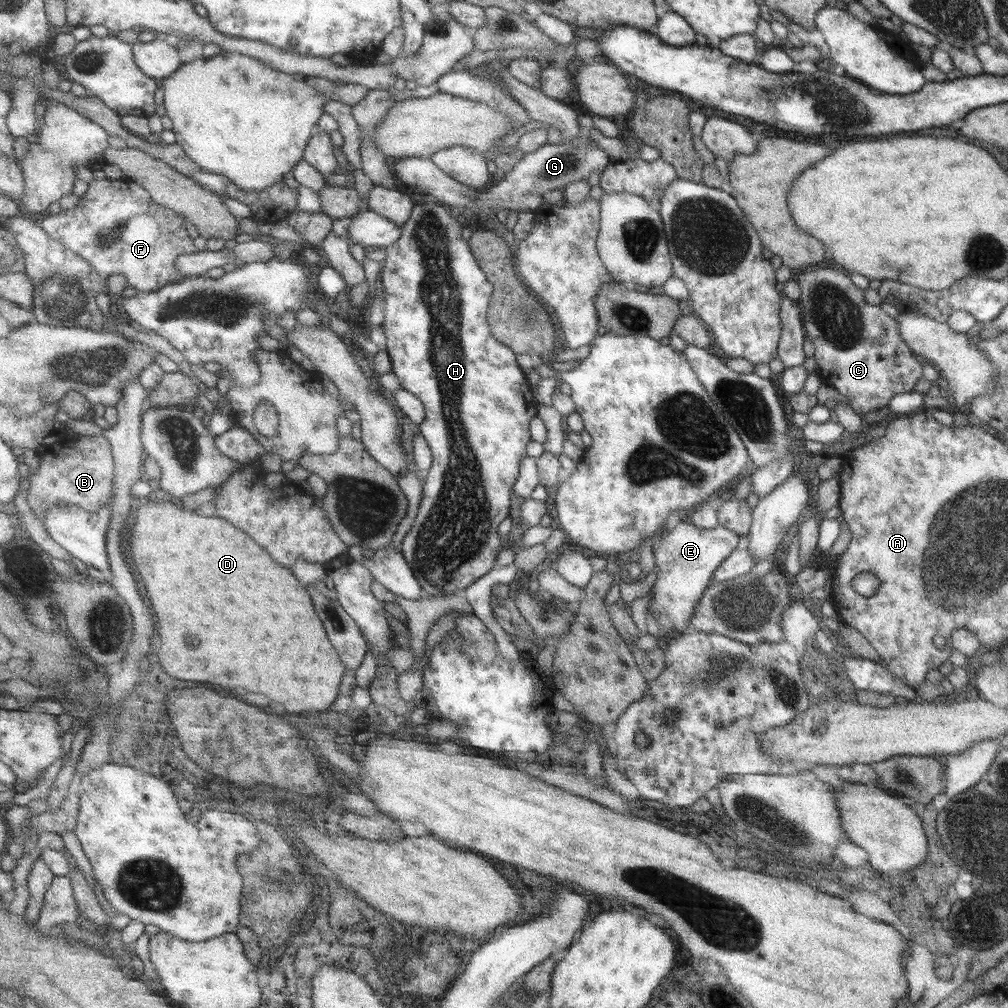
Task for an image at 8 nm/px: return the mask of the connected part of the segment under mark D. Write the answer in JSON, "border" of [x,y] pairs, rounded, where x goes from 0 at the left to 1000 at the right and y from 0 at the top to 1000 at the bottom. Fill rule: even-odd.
{"border":[[[169,497],[156,498],[155,500],[140,500],[136,508],[132,509],[131,525],[126,528],[126,546],[132,550],[130,554],[134,556],[132,562],[136,563],[135,569],[138,569],[142,583],[152,599],[152,605],[156,609],[156,617],[158,617],[158,633],[160,633],[160,657],[162,663],[178,673],[178,675],[189,675],[189,677],[209,677],[209,679],[219,679],[225,683],[235,683],[241,681],[249,687],[257,687],[257,688],[265,688],[269,694],[283,698],[283,705],[291,709],[304,710],[306,705],[320,705],[321,707],[332,698],[336,685],[338,685],[338,677],[342,673],[344,667],[344,659],[338,654],[336,646],[330,641],[330,637],[324,631],[324,625],[316,613],[316,609],[313,607],[311,595],[307,584],[302,580],[294,569],[291,569],[287,563],[279,562],[277,558],[273,558],[267,552],[266,546],[259,542],[249,531],[237,525],[228,516],[219,514],[207,507],[184,504],[176,502]]]}

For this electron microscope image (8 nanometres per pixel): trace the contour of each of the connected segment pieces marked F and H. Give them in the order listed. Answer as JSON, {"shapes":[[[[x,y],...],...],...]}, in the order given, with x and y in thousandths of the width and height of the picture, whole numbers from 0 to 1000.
{"shapes":[[[[123,175],[116,179],[92,178],[72,208],[49,212],[41,224],[86,257],[102,276],[121,272],[136,290],[152,290],[184,276],[176,268],[176,258],[181,253],[199,249],[191,242],[184,219],[174,208],[154,200],[143,185]]],[[[422,191],[418,192],[418,199],[411,205],[409,209],[408,215],[406,215],[406,219],[402,221],[401,229],[399,235],[396,236],[395,240],[392,240],[392,243],[384,244],[382,246],[383,256],[379,260],[380,264],[380,273],[379,273],[379,282],[381,284],[382,290],[382,297],[381,297],[381,318],[378,321],[378,324],[381,327],[381,331],[384,335],[384,347],[386,351],[388,351],[388,355],[390,356],[390,367],[391,371],[395,374],[397,381],[401,387],[406,387],[406,389],[410,389],[417,397],[421,400],[421,403],[424,405],[424,416],[420,419],[420,422],[412,424],[412,428],[417,430],[426,439],[426,442],[429,444],[430,452],[431,452],[431,460],[430,463],[427,465],[425,470],[424,476],[420,479],[420,489],[418,494],[418,499],[416,500],[415,509],[411,515],[411,519],[405,529],[401,532],[401,536],[399,538],[399,550],[402,552],[404,558],[408,560],[408,563],[412,567],[412,571],[416,574],[418,581],[421,585],[428,591],[439,591],[443,589],[451,589],[453,587],[459,588],[461,583],[467,581],[469,577],[474,576],[475,573],[481,571],[481,569],[485,569],[487,565],[489,565],[491,562],[491,556],[493,556],[493,550],[497,548],[497,532],[495,532],[495,520],[501,516],[501,514],[506,513],[506,508],[508,505],[508,492],[509,492],[509,482],[513,480],[513,474],[515,474],[515,462],[517,462],[517,456],[523,452],[523,440],[528,438],[528,432],[525,426],[527,423],[527,419],[534,413],[535,410],[535,400],[533,399],[533,395],[529,393],[529,385],[528,382],[525,380],[525,375],[523,375],[523,371],[519,367],[517,367],[517,363],[513,361],[513,353],[511,348],[506,344],[503,343],[501,340],[495,338],[493,334],[488,330],[488,325],[484,315],[484,308],[486,307],[486,302],[488,299],[488,293],[490,292],[490,282],[486,279],[483,274],[482,269],[478,267],[478,264],[473,262],[473,256],[469,252],[469,248],[467,248],[467,244],[465,244],[465,239],[459,236],[459,224],[457,224],[457,220],[453,218],[452,211],[443,203],[440,203],[438,200],[435,200],[435,197],[432,196],[430,193],[424,193]]]]}

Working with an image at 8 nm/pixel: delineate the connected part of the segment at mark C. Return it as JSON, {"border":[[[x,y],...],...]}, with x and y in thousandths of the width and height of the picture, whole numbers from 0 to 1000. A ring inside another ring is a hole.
{"border":[[[817,262],[814,263],[803,263],[799,265],[797,270],[791,274],[791,282],[793,282],[794,293],[792,296],[794,311],[797,313],[797,325],[800,335],[803,336],[808,343],[807,355],[810,357],[811,368],[813,370],[814,379],[821,382],[834,392],[840,395],[841,403],[852,413],[856,413],[858,410],[864,410],[865,407],[873,407],[881,401],[881,398],[888,391],[895,391],[896,389],[907,388],[907,380],[914,374],[914,365],[916,359],[911,359],[910,355],[904,349],[904,346],[900,345],[900,340],[894,336],[892,332],[892,326],[890,326],[890,318],[884,315],[876,307],[872,306],[872,303],[861,302],[856,297],[856,287],[850,286],[846,283],[846,280],[842,277],[842,272],[835,272],[830,268],[824,267]]]}

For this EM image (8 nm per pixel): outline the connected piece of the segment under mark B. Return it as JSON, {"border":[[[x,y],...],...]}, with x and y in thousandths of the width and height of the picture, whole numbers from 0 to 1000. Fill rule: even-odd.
{"border":[[[103,429],[99,432],[86,434],[78,434],[74,431],[63,433],[55,441],[42,441],[39,449],[41,460],[36,467],[29,471],[30,484],[27,486],[27,498],[39,516],[45,518],[47,507],[53,501],[78,501],[84,506],[96,508],[104,501],[109,500],[115,474],[115,458],[110,438],[103,433]]]}

